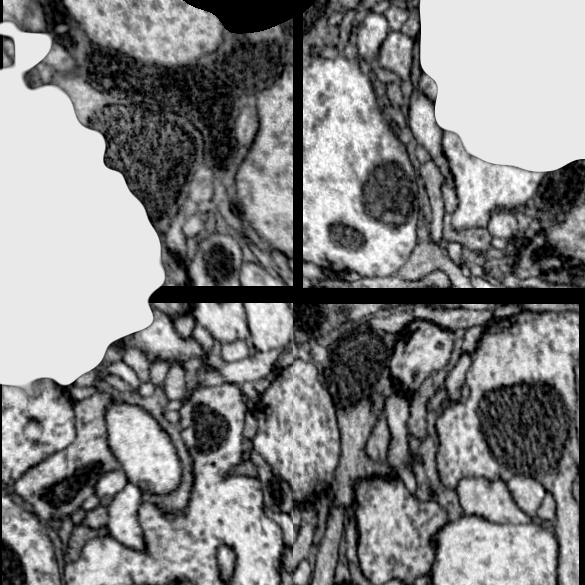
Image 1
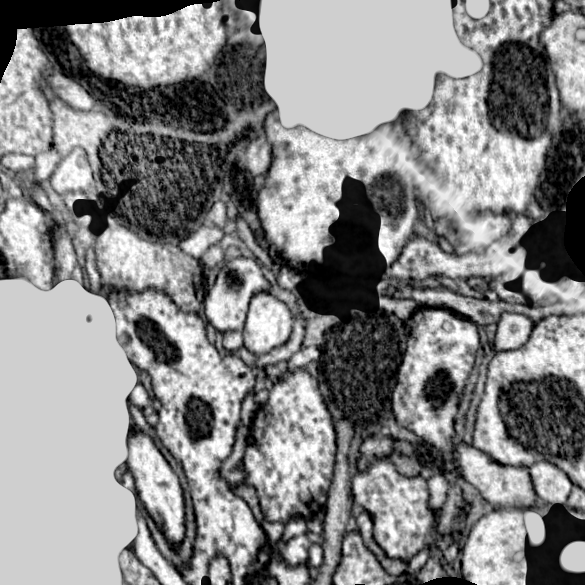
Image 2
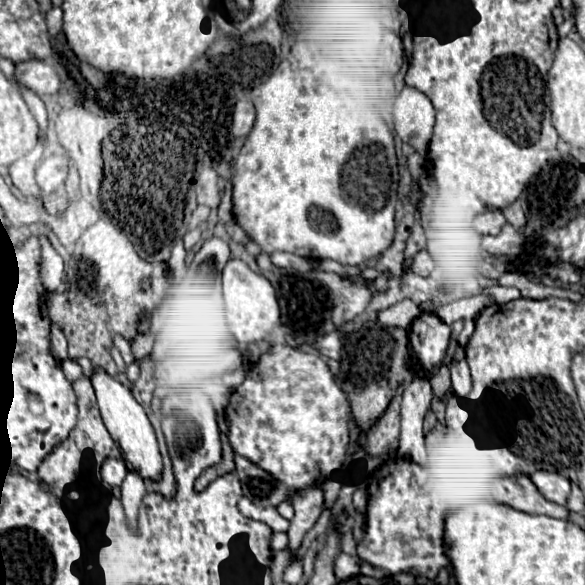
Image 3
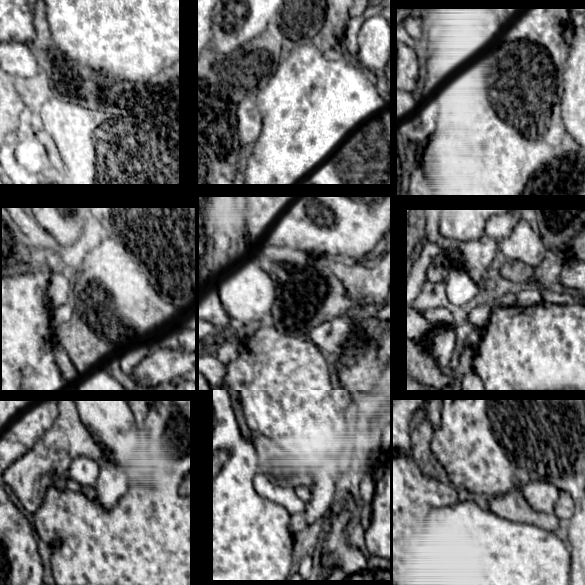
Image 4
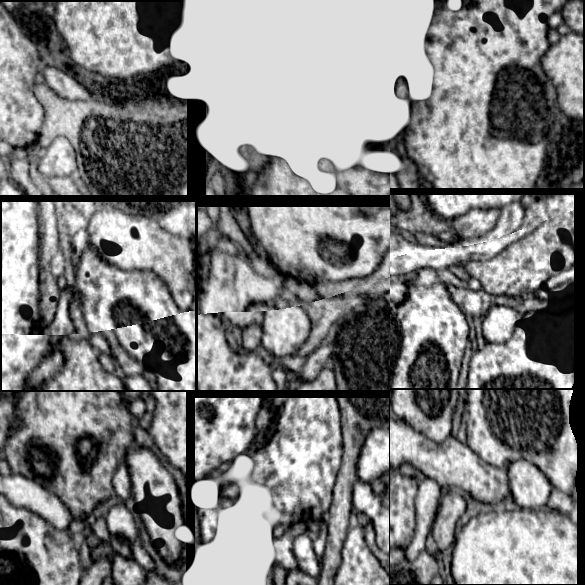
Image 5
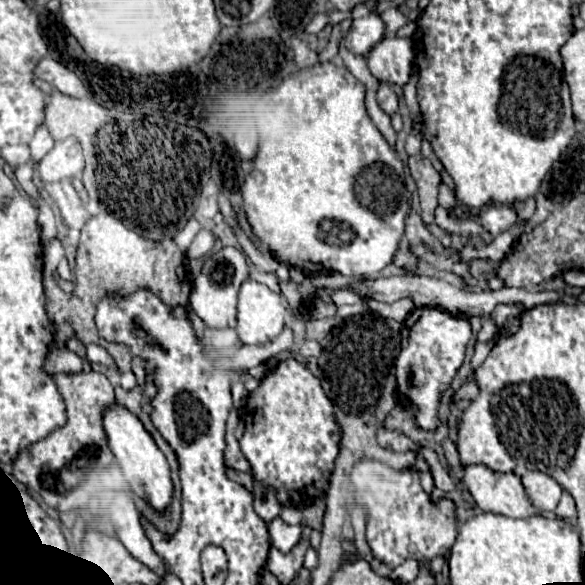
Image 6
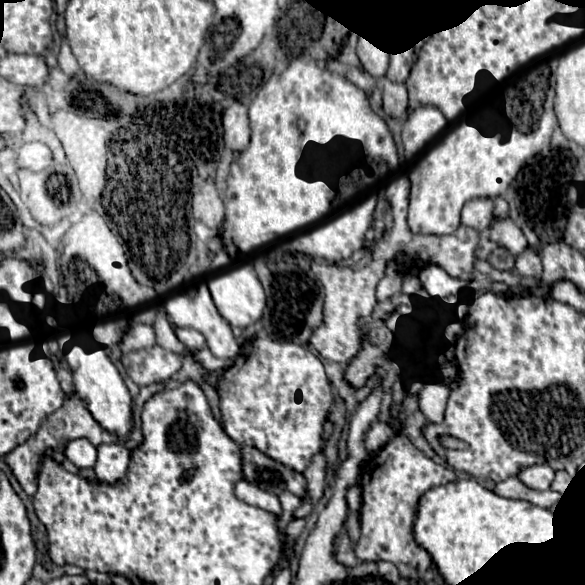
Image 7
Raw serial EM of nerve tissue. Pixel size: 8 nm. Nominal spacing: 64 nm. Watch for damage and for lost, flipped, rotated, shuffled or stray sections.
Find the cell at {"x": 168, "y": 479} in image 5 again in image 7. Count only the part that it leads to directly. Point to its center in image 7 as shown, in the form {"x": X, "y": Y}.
{"x": 99, "y": 384}

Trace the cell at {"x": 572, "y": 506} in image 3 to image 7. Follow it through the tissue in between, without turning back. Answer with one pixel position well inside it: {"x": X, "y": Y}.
{"x": 562, "y": 483}

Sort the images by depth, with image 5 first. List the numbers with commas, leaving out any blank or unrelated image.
5, 2, 6, 1, 3, 4, 7

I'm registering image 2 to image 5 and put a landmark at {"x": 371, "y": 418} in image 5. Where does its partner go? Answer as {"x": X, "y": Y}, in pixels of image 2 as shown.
{"x": 362, "y": 426}

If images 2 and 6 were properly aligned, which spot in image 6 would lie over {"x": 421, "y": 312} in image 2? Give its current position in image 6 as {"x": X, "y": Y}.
{"x": 417, "y": 309}

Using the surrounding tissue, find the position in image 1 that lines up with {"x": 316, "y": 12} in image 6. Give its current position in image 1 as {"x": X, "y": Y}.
{"x": 329, "y": 9}

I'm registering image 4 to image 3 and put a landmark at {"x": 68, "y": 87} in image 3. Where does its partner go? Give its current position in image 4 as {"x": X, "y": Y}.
{"x": 54, "y": 74}

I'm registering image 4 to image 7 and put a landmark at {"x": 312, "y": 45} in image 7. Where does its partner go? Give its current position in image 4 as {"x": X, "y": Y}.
{"x": 314, "y": 36}

